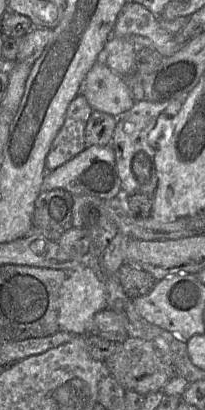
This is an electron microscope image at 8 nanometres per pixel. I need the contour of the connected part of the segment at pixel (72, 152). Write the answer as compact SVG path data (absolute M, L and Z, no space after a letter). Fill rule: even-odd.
M81 94L70 102L63 124L46 155L46 172L55 170L85 150L85 128L92 111L86 98Z

